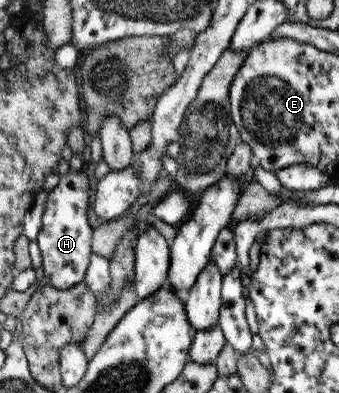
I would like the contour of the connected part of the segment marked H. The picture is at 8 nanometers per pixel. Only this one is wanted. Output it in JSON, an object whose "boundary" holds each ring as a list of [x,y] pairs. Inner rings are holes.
{"boundary":[[[81,167],[60,177],[59,183],[48,192],[42,215],[42,226],[36,238],[43,260],[42,270],[50,287],[64,289],[84,281],[90,264],[93,228],[88,222],[90,198],[89,178]]]}

